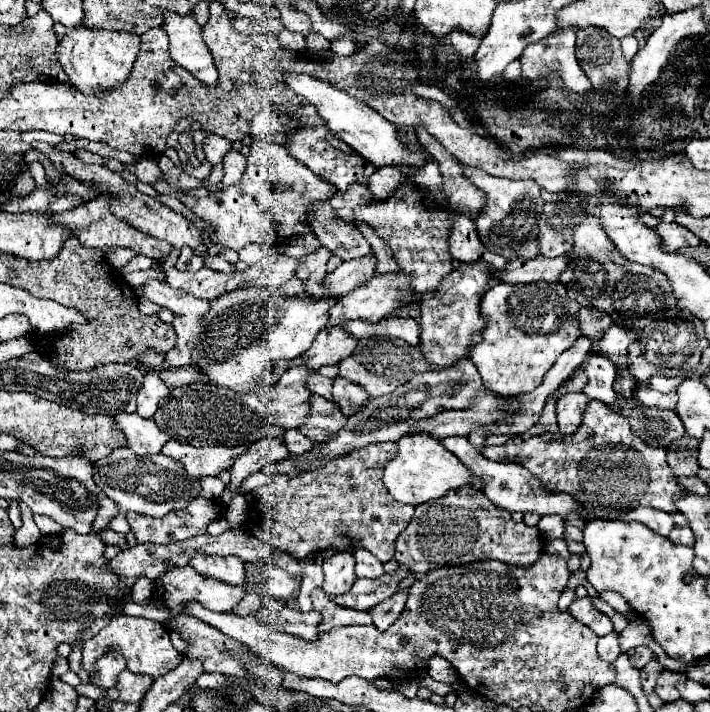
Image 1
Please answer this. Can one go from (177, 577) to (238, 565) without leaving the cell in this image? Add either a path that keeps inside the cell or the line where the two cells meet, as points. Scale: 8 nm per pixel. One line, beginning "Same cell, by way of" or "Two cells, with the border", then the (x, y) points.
Two cells, with the border (191, 565), (206, 578), (213, 578), (232, 586), (245, 585)

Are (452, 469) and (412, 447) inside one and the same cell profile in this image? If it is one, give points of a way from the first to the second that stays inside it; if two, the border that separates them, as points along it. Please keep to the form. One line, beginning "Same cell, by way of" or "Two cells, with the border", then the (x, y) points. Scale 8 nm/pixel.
Same cell, by way of (432, 456)

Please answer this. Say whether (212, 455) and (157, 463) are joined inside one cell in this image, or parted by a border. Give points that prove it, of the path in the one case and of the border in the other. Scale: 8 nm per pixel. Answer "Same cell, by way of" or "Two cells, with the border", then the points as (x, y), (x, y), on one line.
Two cells, with the border (161, 453), (164, 456), (169, 456), (181, 462), (190, 476), (198, 478)

